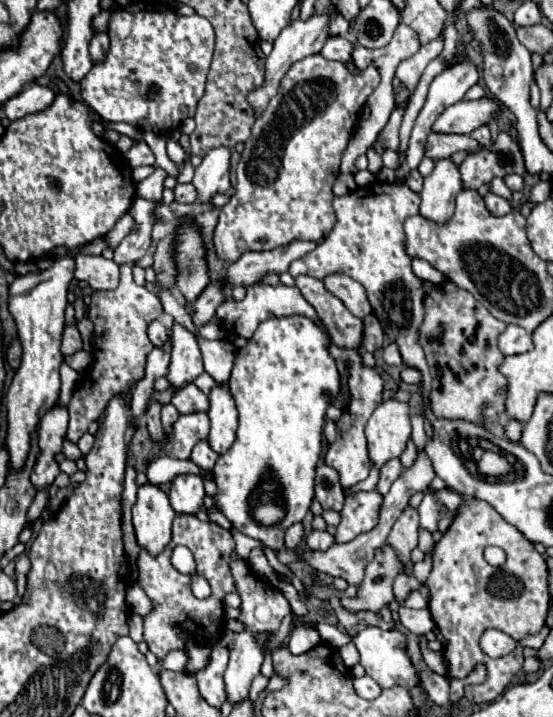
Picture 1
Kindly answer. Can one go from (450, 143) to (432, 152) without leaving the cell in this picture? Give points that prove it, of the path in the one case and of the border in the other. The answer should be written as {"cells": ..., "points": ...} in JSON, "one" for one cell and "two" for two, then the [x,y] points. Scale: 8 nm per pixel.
{"cells":"one","points":[[442,145]]}

